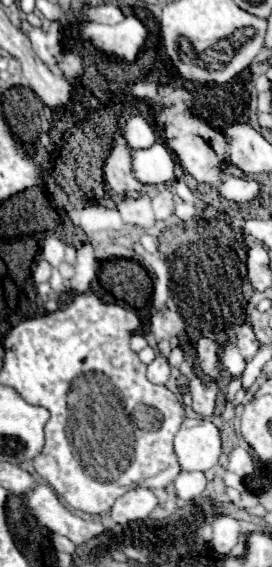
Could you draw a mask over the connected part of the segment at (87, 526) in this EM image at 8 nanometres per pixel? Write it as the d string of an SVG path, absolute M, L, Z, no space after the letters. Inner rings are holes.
M46 482L38 484L28 494L28 508L30 512L52 532L66 536L74 546L88 542L90 538L104 532L104 526L86 518L80 518L64 508L56 490Z

